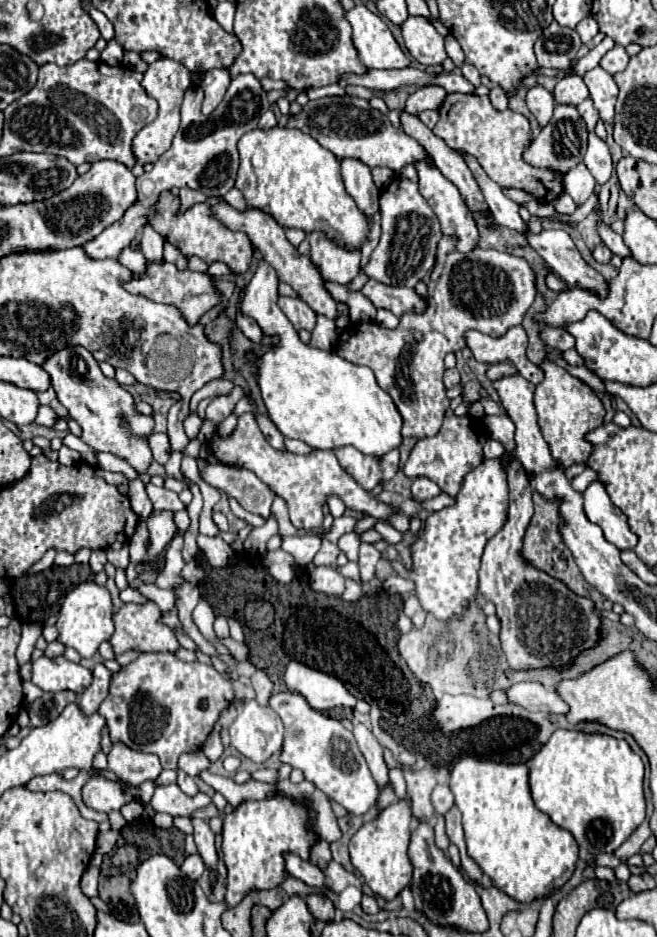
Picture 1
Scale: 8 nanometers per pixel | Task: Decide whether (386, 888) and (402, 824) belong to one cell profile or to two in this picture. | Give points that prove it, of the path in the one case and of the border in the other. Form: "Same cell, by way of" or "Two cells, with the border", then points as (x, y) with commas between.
Same cell, by way of (375, 866)

